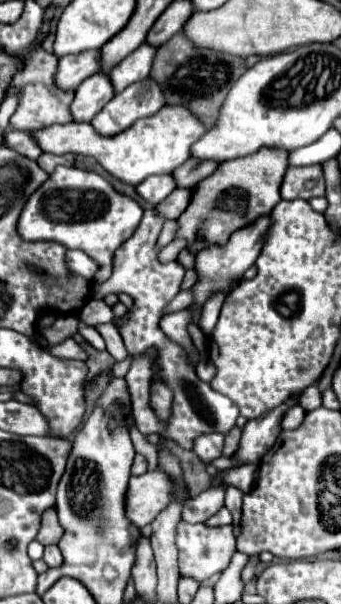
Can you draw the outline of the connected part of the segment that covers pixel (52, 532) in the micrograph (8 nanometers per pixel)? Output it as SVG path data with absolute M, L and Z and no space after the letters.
M49 508L45 514L43 514L43 522L41 522L41 528L39 528L39 534L37 534L37 542L41 542L43 546L49 546L49 544L57 544L59 538L61 538L63 530L59 528L59 522L57 522L57 514L53 508Z

